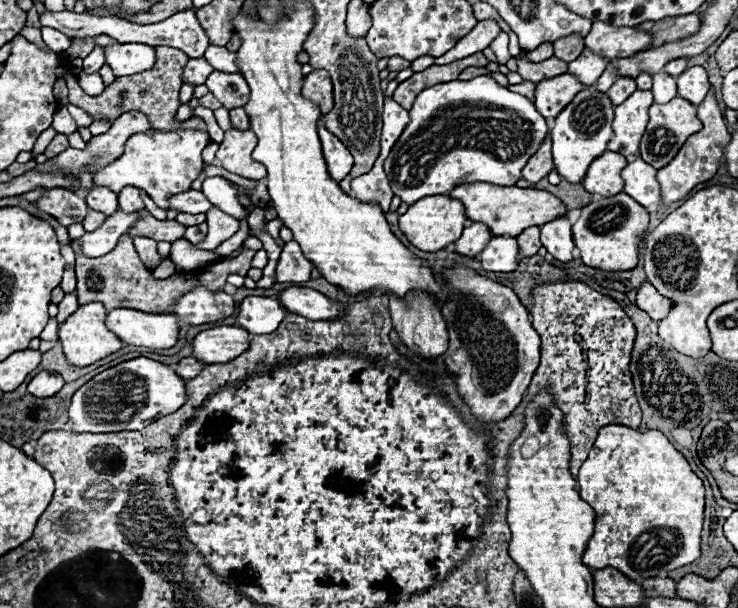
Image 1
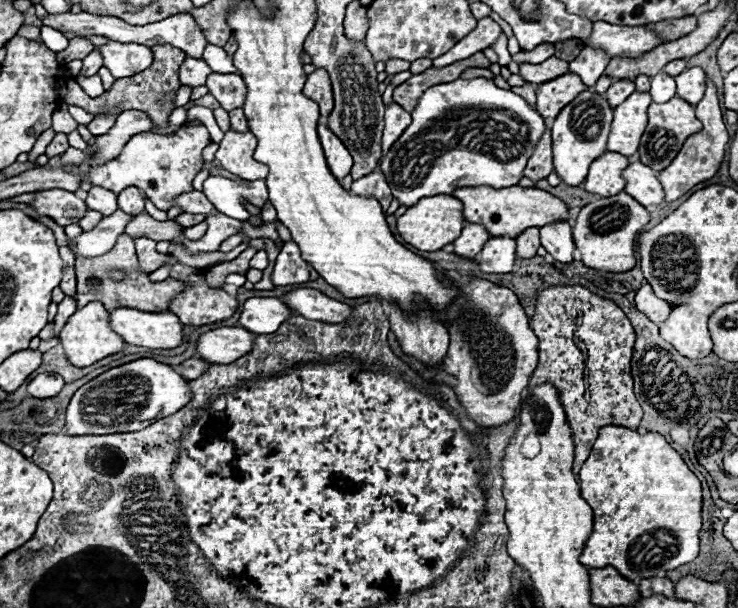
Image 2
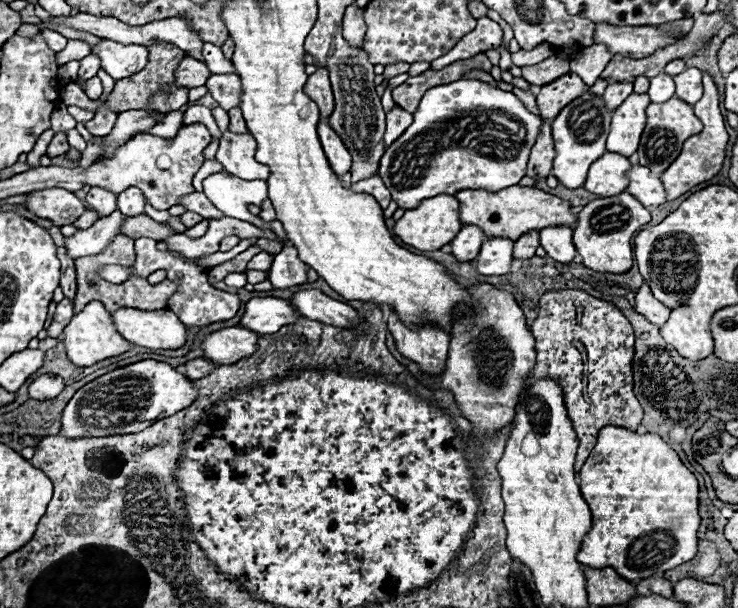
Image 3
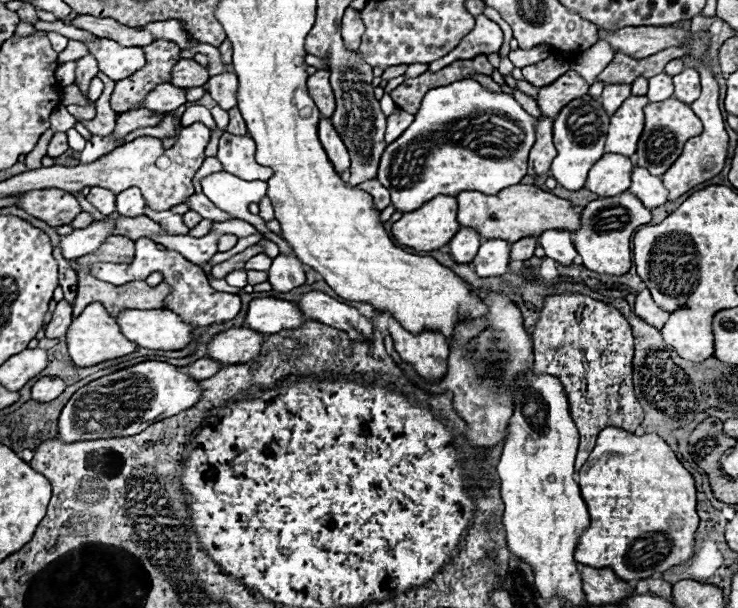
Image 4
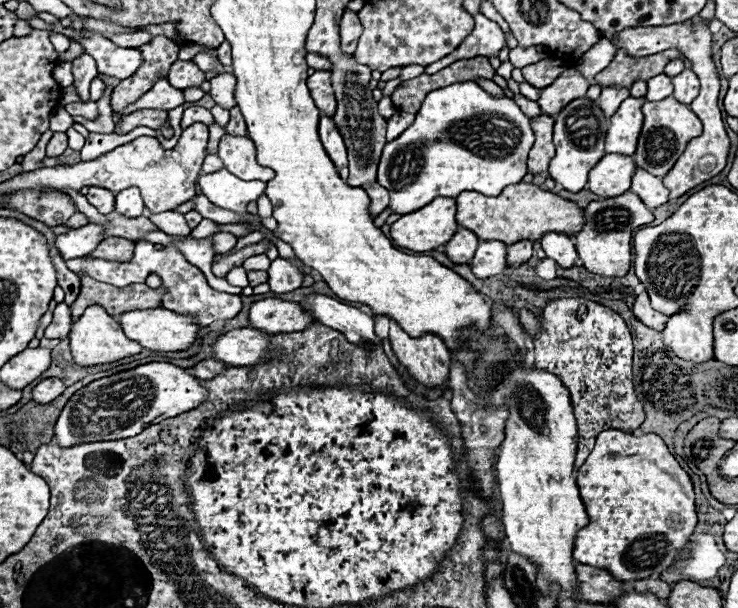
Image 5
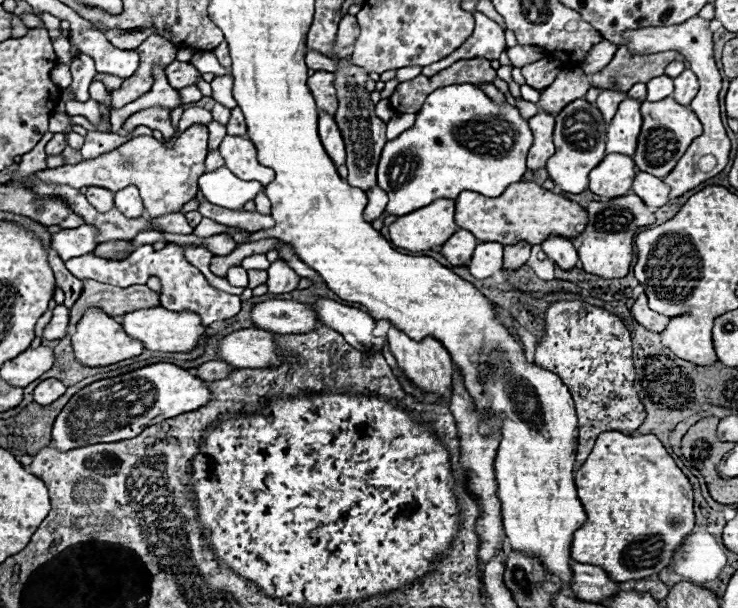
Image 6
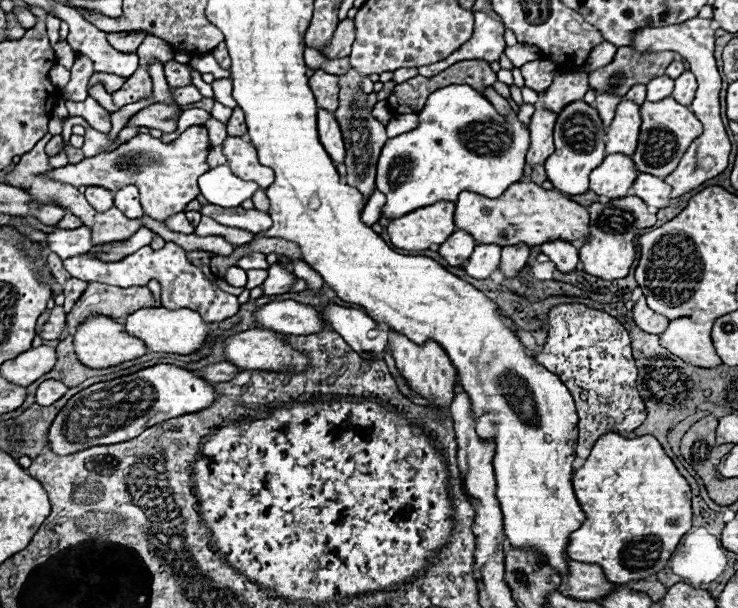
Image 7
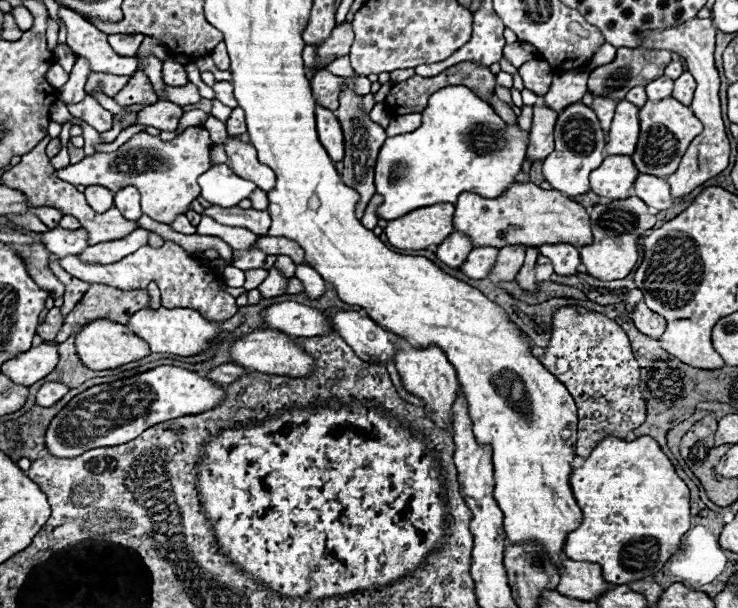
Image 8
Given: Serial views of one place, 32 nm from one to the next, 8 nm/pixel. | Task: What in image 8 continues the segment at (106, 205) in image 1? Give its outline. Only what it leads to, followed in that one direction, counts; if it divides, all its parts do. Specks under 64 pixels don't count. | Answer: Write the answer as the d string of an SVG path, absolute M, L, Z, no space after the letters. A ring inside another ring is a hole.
M88 186L84 196L86 196L86 202L92 206L92 210L96 212L106 212L108 208L112 208L112 202L114 202L114 194L104 186Z

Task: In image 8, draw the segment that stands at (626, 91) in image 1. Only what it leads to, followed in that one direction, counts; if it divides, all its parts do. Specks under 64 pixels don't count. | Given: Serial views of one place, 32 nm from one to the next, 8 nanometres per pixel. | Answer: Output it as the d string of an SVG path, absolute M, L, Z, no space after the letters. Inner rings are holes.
M594 98L594 104L592 104L590 108L596 112L596 116L598 116L598 120L600 120L600 126L602 126L602 130L604 130L604 136L608 136L616 102L612 102L610 98Z

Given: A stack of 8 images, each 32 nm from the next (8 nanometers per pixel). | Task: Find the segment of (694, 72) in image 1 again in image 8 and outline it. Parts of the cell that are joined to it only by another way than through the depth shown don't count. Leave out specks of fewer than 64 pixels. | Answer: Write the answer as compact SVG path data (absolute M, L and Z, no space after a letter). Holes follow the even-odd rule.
M682 72L682 76L674 80L672 98L676 98L678 102L690 106L692 104L692 98L694 98L694 90L696 90L696 82L694 82L692 74L690 72Z

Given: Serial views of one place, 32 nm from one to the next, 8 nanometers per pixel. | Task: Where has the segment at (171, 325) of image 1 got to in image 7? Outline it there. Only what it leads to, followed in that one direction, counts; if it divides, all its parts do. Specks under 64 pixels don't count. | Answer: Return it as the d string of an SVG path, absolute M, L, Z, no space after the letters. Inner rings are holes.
M142 308L136 310L126 318L126 330L144 340L150 352L166 352L166 354L192 354L200 350L206 344L206 338L212 334L212 324L204 322L202 316L194 310L180 308L180 310L168 310L168 308Z

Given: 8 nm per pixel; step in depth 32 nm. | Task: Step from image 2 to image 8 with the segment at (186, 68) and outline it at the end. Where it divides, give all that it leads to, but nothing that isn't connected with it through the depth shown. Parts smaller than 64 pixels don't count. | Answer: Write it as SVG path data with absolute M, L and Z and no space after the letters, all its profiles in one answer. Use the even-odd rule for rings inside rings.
M168 58L162 64L162 78L164 78L166 86L184 86L184 84L188 84L184 64L178 64L174 58Z

